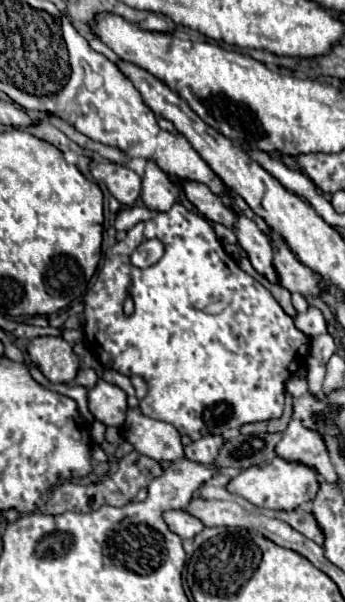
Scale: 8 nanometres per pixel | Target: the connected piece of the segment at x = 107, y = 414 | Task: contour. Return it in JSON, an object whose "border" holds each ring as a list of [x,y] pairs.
{"border":[[[98,379],[97,385],[89,389],[89,411],[107,427],[121,427],[127,409],[127,393],[121,387]]]}

